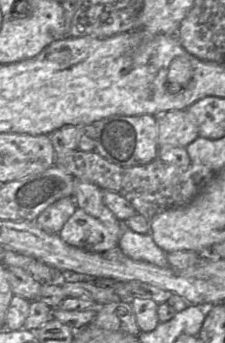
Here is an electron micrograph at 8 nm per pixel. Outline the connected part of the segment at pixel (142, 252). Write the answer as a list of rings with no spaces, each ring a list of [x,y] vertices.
[[[123,225],[118,246],[133,260],[144,261],[161,268],[169,266],[167,253],[156,245],[150,234],[139,234]]]

